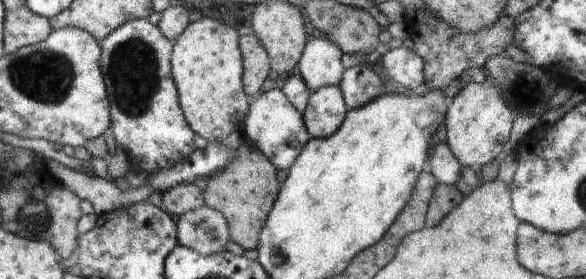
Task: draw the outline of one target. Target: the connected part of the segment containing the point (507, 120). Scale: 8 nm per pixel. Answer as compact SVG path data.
M468 82L452 99L450 117L446 117L447 144L462 166L478 170L494 161L508 141L512 127L512 113L508 111L502 95L496 93L494 83Z

